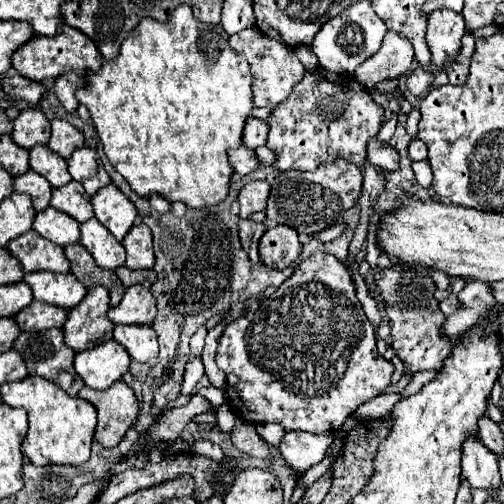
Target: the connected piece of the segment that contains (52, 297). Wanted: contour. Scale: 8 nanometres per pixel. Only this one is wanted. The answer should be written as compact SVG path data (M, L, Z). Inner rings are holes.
M30 272L24 276L24 280L32 288L34 300L48 302L66 310L80 304L88 292L88 288L84 288L84 284L80 284L70 272Z

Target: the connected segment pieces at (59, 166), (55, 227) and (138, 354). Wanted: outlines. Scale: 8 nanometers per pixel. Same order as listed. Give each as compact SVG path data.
M34 146L30 150L30 168L42 174L52 184L52 188L60 188L72 180L66 160L52 152L48 146Z
M48 206L44 212L38 212L34 218L34 230L58 244L58 246L68 246L68 244L76 244L80 240L80 222L72 220L72 216Z
M116 326L114 340L120 342L136 362L154 362L158 356L158 336L152 326Z

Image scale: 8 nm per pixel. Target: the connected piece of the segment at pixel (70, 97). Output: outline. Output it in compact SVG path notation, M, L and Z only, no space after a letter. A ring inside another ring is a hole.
M64 72L64 74L60 74L56 80L54 80L54 94L56 94L56 98L60 100L60 104L68 110L68 112L76 112L76 108L78 108L78 100L76 100L76 96L74 96L74 92L76 92L76 88L78 86L82 86L82 76L78 76L76 72Z

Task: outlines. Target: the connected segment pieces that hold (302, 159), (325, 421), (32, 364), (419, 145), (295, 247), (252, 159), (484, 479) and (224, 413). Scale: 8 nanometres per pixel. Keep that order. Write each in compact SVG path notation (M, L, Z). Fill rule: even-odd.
M316 68L304 74L292 94L272 110L266 124L270 128L266 146L276 154L272 166L280 172L292 168L316 170L334 158L362 166L368 140L372 140L384 124L384 110L372 100L368 88L358 84L352 76Z
M330 254L310 256L296 266L278 290L264 296L258 308L250 308L246 316L226 326L218 344L216 364L226 374L228 406L250 424L276 422L284 430L304 430L310 434L332 434L340 430L344 420L360 404L390 386L394 364L370 348L372 332L374 326L356 298L348 268Z
M50 328L50 330L40 330L40 332L20 332L14 348L22 354L26 368L28 368L28 374L52 380L70 396L78 396L78 392L84 388L84 380L74 370L76 352L70 346L66 346L62 330Z
M412 138L412 140L410 140L410 146L408 146L408 156L410 156L412 160L426 160L426 156L428 156L428 148L424 146L422 140Z
M286 224L270 226L260 240L260 258L268 268L286 268L300 256L300 240Z
M246 146L228 150L228 160L230 160L234 172L240 174L240 176L246 176L246 174L252 172L254 168L258 168L258 160L256 160L256 156L254 156L254 150L250 150L250 148L246 148Z
M468 436L462 444L462 478L470 482L472 488L486 488L496 490L500 486L500 474L498 474L498 460L492 456L492 452L482 444L480 438Z
M220 406L220 408L216 410L216 418L218 418L218 428L220 428L222 432L230 432L230 430L232 430L232 426L234 426L234 416L232 416L230 408Z

